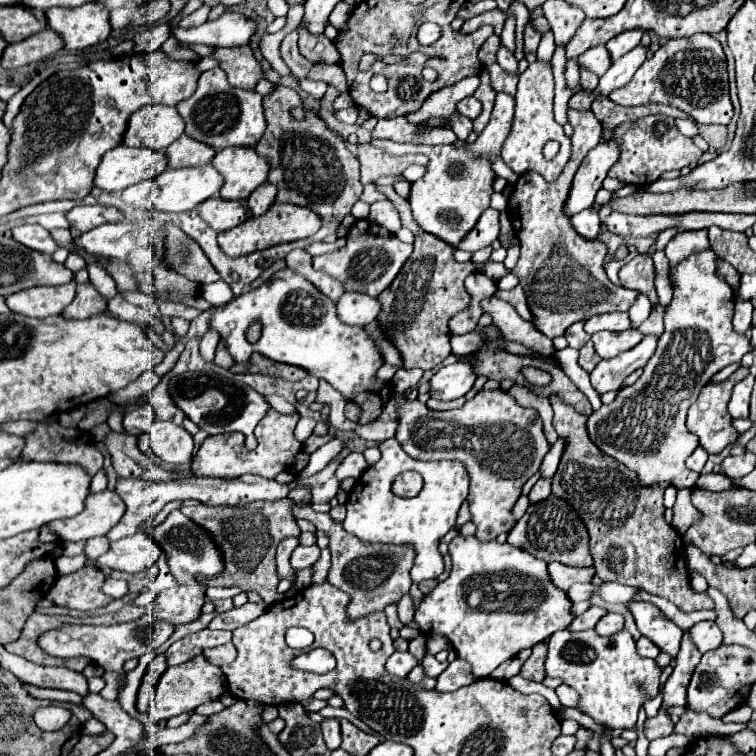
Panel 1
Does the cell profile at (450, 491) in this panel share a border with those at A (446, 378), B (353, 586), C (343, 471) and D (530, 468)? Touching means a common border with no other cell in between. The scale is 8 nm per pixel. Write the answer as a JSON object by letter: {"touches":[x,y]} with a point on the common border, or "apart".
{"A":"apart","B":{"touches":[385,545]},"C":{"touches":[362,473]},"D":{"touches":[449,459]}}

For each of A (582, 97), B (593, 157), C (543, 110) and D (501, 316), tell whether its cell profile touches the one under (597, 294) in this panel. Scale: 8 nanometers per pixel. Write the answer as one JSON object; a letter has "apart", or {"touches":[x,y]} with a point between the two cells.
{"A":{"touches":[578,109]},"B":{"touches":[572,181]},"C":{"touches":[559,174]},"D":{"touches":[539,330]}}

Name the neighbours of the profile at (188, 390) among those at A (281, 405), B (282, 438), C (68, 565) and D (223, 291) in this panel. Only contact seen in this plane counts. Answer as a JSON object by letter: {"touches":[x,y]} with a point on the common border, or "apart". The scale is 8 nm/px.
{"A":{"touches":[268,402]},"B":{"touches":[227,431]},"C":"apart","D":"apart"}

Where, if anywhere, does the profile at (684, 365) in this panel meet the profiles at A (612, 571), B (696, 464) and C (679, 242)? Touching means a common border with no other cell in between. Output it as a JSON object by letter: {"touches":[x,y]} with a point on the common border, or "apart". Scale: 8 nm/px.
{"A":{"touches":[615,458]},"B":{"touches":[686,459]},"C":{"touches":[691,256]}}

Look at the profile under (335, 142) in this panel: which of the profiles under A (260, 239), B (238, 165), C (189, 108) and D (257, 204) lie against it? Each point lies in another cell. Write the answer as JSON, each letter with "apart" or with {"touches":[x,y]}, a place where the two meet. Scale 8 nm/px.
{"A":{"touches":[302,206]},"B":{"touches":[265,161]},"C":{"touches":[265,121]},"D":{"touches":[274,186]}}

